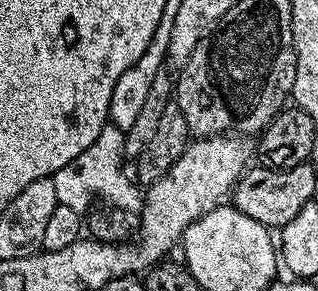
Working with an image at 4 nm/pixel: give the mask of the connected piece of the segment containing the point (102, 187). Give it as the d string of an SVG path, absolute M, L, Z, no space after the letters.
M108 123L100 131L100 135L96 135L96 143L92 143L88 151L80 151L80 155L76 155L72 163L64 163L64 167L60 167L60 171L54 173L52 180L59 205L72 207L82 215L97 197L103 197L108 204L115 205L118 209L131 209L134 215L141 214L144 193L132 176L131 170L122 166L125 157L125 132L117 129L113 123Z

